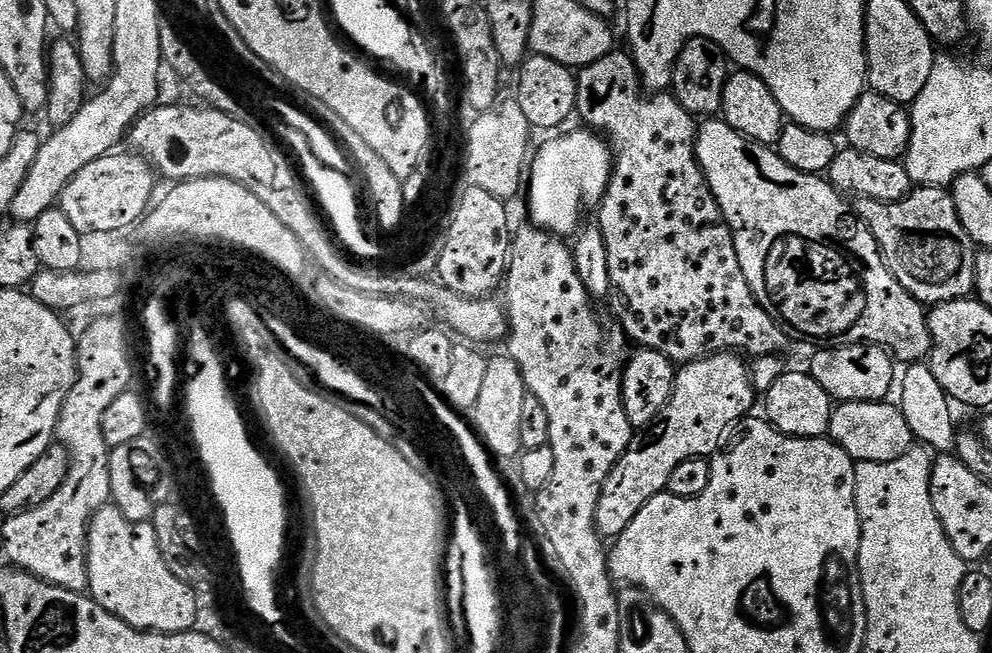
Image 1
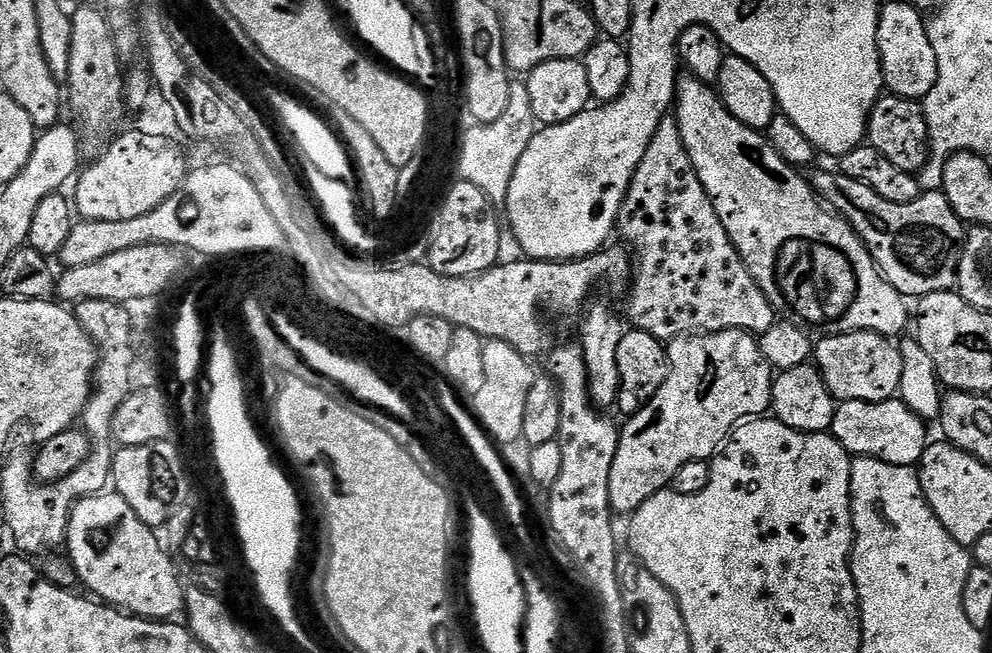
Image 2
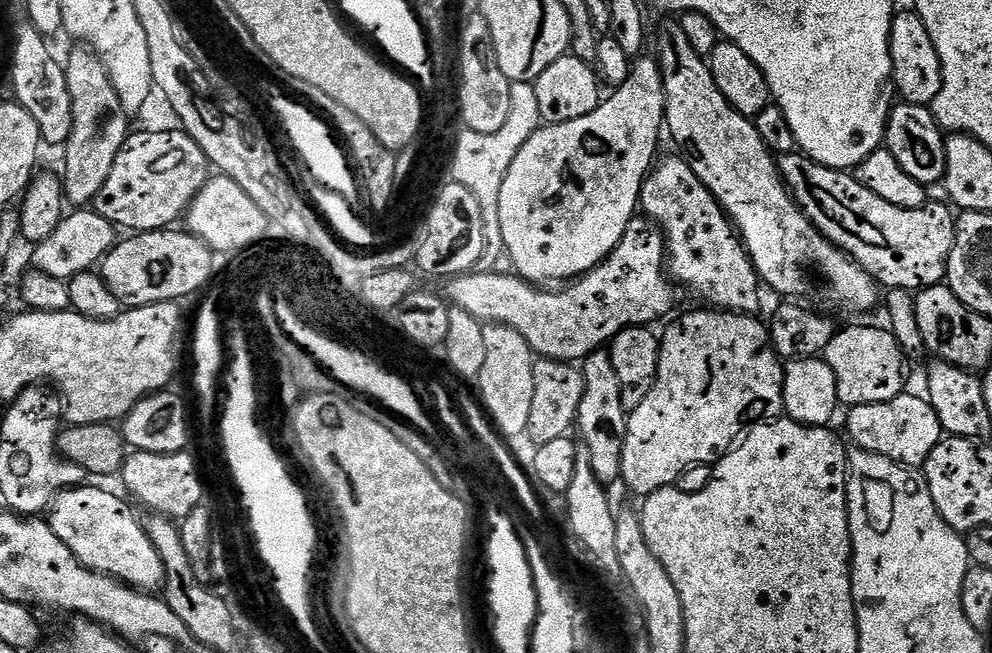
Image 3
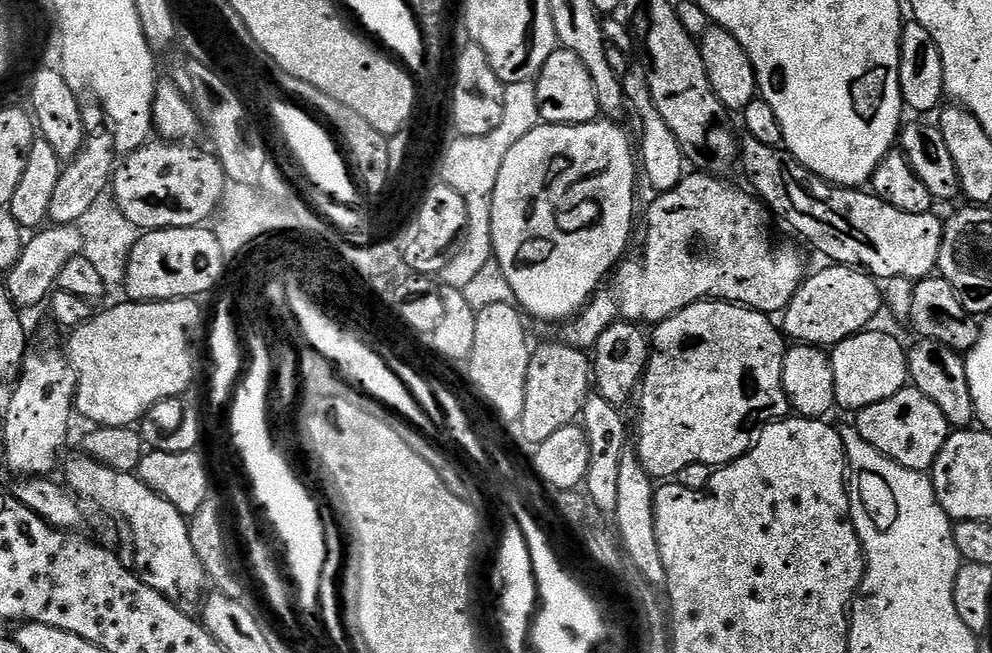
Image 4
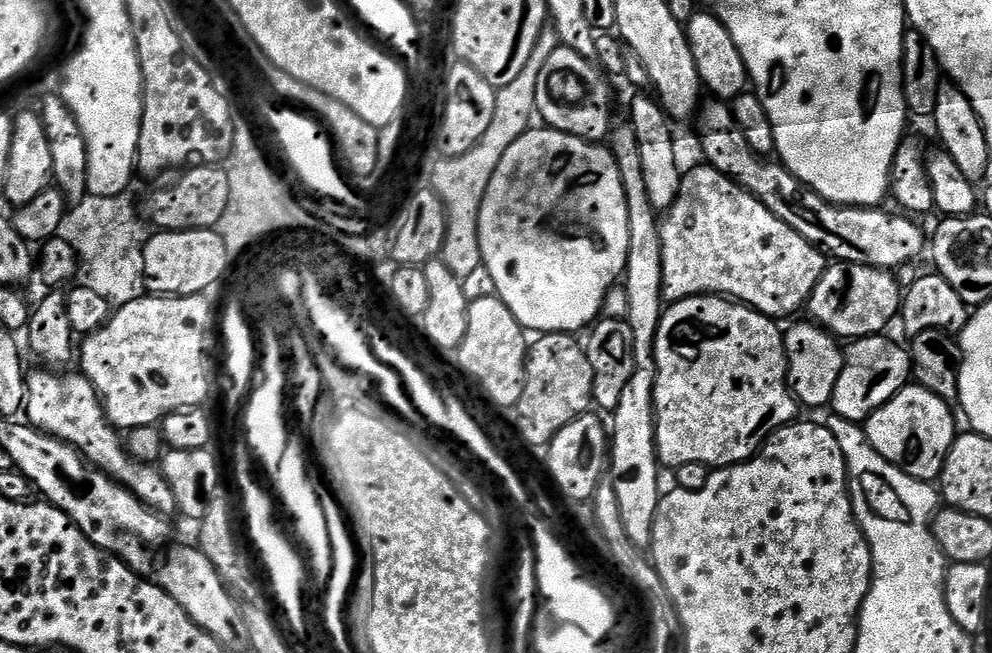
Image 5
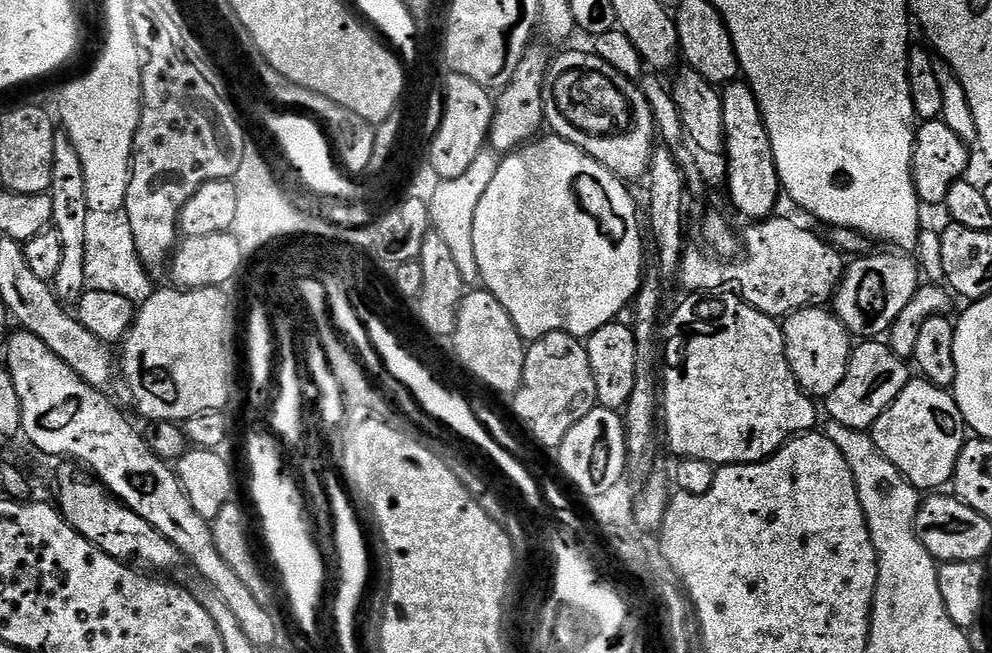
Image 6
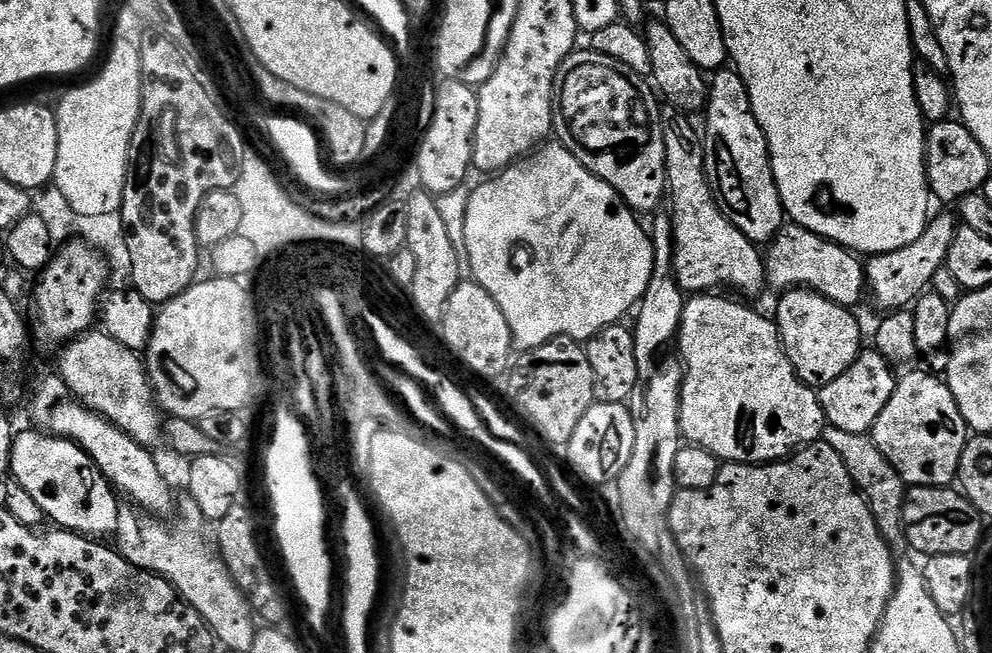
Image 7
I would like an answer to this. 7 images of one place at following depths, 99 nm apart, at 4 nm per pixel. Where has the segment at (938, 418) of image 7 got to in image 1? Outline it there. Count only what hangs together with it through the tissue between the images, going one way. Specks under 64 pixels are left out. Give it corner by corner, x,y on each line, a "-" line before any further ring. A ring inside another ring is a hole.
840,402
833,407
828,427
832,443
839,444
852,459
866,462
894,462
914,446
914,437
906,418
892,402

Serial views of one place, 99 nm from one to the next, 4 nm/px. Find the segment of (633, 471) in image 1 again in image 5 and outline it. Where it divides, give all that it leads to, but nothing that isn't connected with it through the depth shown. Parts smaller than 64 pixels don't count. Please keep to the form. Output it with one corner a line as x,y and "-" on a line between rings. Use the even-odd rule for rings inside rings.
715,294
691,296
685,300
677,300
660,318
656,335
656,381
654,382
654,406
656,407
656,455
665,469
675,470
678,466
686,466
686,462
702,462
709,469
726,468
729,464
740,464
751,460
772,433
785,428
797,419
798,401
788,386
788,355
784,352
784,332
777,321
770,316
763,316
746,304
731,298

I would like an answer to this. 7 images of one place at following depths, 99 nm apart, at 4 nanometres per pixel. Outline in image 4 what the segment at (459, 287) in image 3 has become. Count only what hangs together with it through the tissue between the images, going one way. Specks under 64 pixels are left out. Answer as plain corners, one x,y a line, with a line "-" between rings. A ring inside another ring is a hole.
692,170
682,176
674,190
659,193
644,216
644,257
641,260
625,259
615,269
616,288
601,287
575,317
563,325
563,343
572,348
592,350
602,330
619,320
655,326
699,300
725,300
727,304
743,304
756,312
783,313
794,294
804,285
804,260
799,250
788,244
781,248
768,244
770,216
764,205
751,191
743,187
731,188
728,182
707,172

